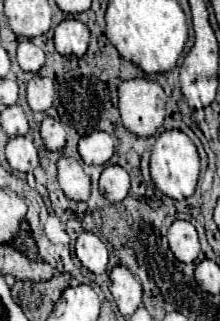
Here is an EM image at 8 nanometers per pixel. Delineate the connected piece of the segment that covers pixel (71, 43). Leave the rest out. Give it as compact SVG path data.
M78 19L62 21L54 31L56 51L66 57L72 57L72 55L82 57L88 49L88 41L90 41L90 31L88 31L86 23L78 21Z

